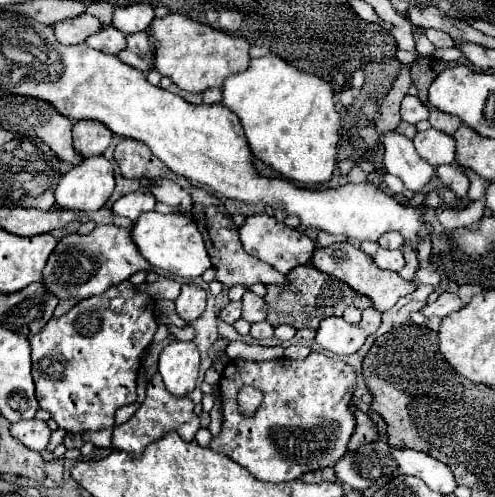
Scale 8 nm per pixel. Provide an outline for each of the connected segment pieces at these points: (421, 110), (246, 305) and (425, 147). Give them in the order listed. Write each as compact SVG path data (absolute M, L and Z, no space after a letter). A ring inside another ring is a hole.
M405 96L401 102L401 118L409 124L417 124L429 118L429 108L417 96Z
M247 290L243 296L243 318L249 324L263 322L267 318L267 302L263 298L255 296L251 290Z
M435 128L417 132L417 136L413 138L413 144L415 144L419 156L423 160L427 160L431 166L455 162L455 140Z

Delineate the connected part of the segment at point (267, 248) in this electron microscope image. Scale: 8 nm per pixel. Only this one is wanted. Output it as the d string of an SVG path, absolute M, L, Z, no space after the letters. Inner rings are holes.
M267 214L249 216L247 222L239 228L239 236L241 236L243 248L247 248L247 252L251 256L255 256L255 258L271 264L281 274L287 274L295 266L307 264L311 260L313 250L315 250L315 242L311 238L307 238L303 232L287 228L285 224L279 224L273 216L267 216Z

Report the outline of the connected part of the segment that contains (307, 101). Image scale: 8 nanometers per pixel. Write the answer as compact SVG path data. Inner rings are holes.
M267 54L251 60L247 70L223 82L221 102L239 116L251 152L287 180L311 186L331 178L337 164L341 120L329 82Z

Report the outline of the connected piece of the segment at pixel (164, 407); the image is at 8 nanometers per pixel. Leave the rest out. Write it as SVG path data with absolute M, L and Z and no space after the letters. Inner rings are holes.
M155 374L147 386L147 396L145 396L143 404L139 406L139 410L125 424L119 424L113 428L113 448L127 452L129 458L139 458L139 456L143 456L145 448L151 442L159 440L163 434L167 434L171 430L175 430L185 442L191 442L195 438L195 432L199 430L199 418L193 412L193 402L187 396L183 396L183 398L171 396L163 386L161 376Z

